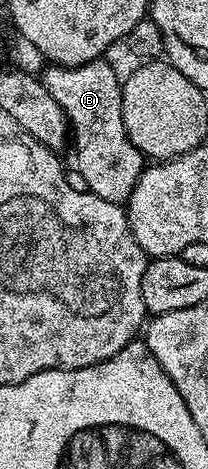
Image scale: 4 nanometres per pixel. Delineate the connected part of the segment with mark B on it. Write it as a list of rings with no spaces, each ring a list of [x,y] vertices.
[[[99,58],[74,67],[55,64],[47,67],[47,72],[41,73],[40,79],[48,94],[56,98],[60,110],[64,110],[66,121],[70,123],[73,163],[84,174],[89,192],[104,198],[104,202],[125,205],[144,171],[144,157],[136,146],[132,146],[128,130],[124,130],[122,80],[108,61]]]

